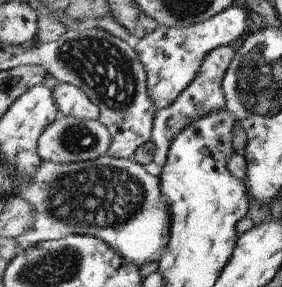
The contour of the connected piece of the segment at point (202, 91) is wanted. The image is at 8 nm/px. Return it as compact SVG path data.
M229 44L229 46L219 46L219 48L215 48L208 56L205 56L205 60L201 64L200 72L197 72L196 78L192 80L188 88L185 88L185 91L181 92L180 96L177 96L177 100L175 100L171 106L159 110L156 114L156 124L152 142L156 145L154 162L161 166L161 168L165 168L171 141L183 128L189 126L193 120L199 120L199 118L207 116L209 112L226 109L222 82L225 72L227 72L227 67L231 64L233 56L235 56L235 47L237 47L237 45L234 46L233 44Z

